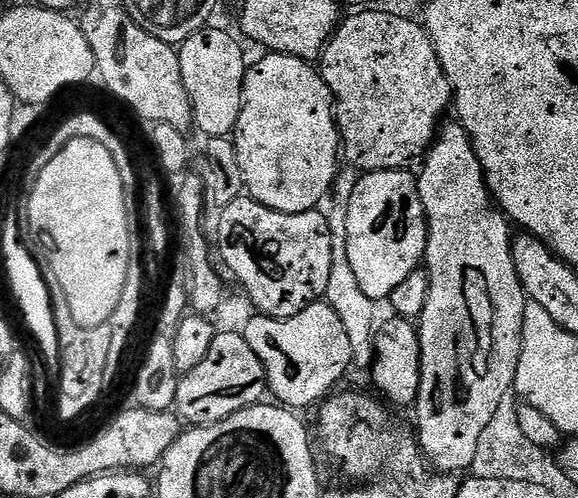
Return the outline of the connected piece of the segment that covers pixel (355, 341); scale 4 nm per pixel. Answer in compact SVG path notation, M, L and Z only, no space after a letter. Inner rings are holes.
M344 167L339 170L334 186L334 198L340 205L332 210L327 210L326 216L330 235L332 236L332 266L330 267L330 283L326 287L324 297L328 305L338 311L338 319L342 319L342 325L346 327L346 335L350 338L350 351L352 352L352 364L358 370L371 370L373 361L376 360L376 334L378 332L378 320L376 321L377 302L371 301L358 287L358 279L350 268L350 255L346 251L346 215L350 195L354 195L354 187L358 180L357 170Z

